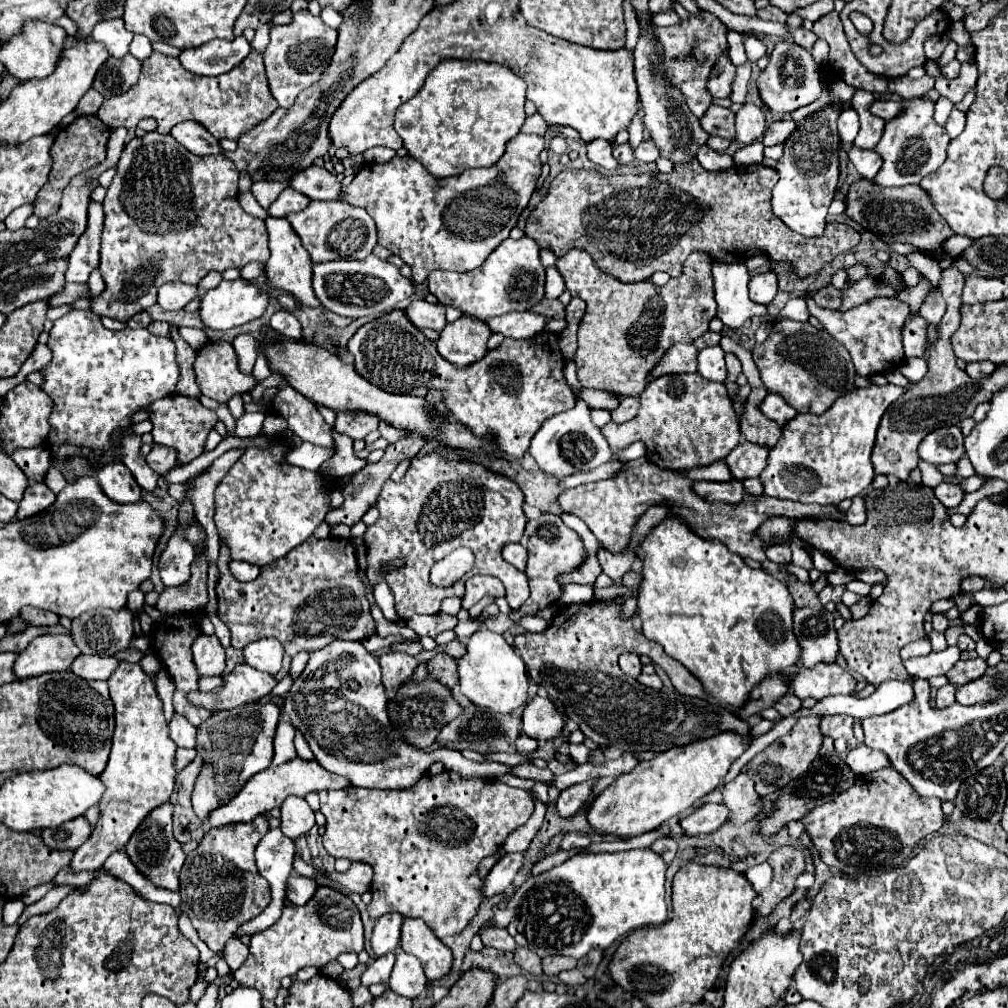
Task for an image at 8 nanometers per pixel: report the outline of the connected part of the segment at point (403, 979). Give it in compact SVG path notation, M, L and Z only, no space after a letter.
M397 953L397 961L389 979L389 987L409 999L415 999L427 985L427 977L423 975L423 967L419 959L407 953Z

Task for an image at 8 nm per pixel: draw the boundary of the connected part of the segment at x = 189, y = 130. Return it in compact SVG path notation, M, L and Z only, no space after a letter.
M183 121L177 123L171 129L171 135L175 141L179 141L185 149L189 149L195 155L211 155L211 153L223 153L219 141L199 123L195 121Z

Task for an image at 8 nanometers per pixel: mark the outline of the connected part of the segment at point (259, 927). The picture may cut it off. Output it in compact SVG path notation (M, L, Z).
M269 829L267 835L263 835L263 839L257 843L257 849L255 849L255 859L257 859L257 867L259 867L259 873L269 881L271 885L271 903L269 907L259 915L255 917L251 923L245 923L243 927L239 927L239 931L233 935L235 939L243 937L243 935L253 935L253 933L259 933L267 927L271 927L271 923L275 923L279 919L279 913L283 911L283 901L285 901L285 887L287 887L287 877L291 875L293 871L293 853L295 853L295 843L291 839L287 839L287 835L281 833L281 829Z

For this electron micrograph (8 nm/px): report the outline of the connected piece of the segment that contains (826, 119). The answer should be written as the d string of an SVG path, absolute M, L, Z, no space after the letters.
M831 103L817 117L807 117L783 143L785 153L777 163L779 181L773 187L773 213L793 231L805 237L819 237L827 225L827 209L833 201L839 177L839 135L837 117L841 107Z

